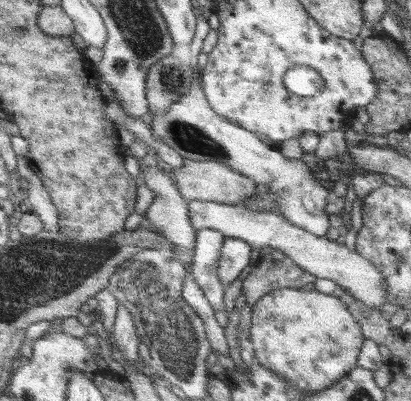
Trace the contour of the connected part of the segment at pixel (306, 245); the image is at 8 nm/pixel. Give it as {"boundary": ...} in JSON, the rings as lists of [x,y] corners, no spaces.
{"boundary":[[[187,201],[189,218],[197,232],[203,229],[218,230],[225,237],[240,238],[252,247],[261,249],[271,246],[282,250],[305,273],[309,272],[318,279],[333,280],[337,283],[338,291],[347,291],[349,295],[367,307],[380,310],[381,305],[387,303],[385,292],[385,279],[381,271],[368,259],[362,257],[357,251],[351,251],[342,244],[337,243],[335,236],[320,237],[311,234],[303,227],[292,223],[278,212],[253,211],[243,204],[223,204],[213,201]]]}

